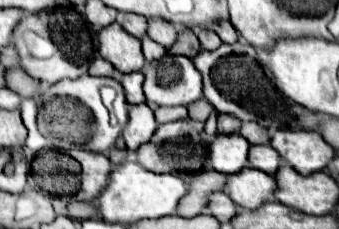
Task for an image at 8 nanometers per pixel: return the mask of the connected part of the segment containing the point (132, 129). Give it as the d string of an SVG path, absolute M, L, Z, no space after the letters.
M147 104L131 106L129 108L129 124L123 130L127 150L135 152L143 142L149 142L157 130L157 126L159 124L153 116L153 110Z

